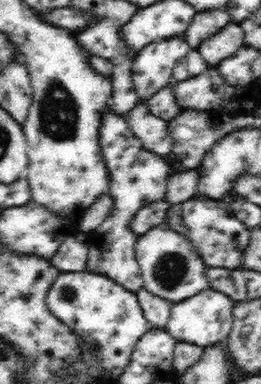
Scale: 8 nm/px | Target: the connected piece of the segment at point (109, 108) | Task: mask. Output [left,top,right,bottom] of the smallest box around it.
[86,102,170,294]

